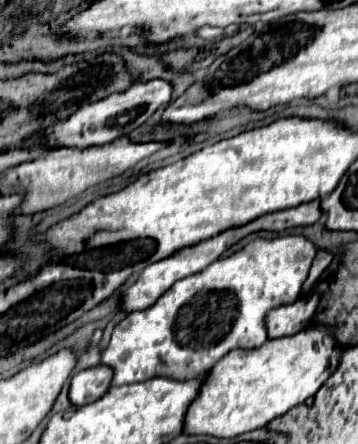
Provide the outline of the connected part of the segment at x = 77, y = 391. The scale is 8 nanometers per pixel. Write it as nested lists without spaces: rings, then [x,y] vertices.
[[[106,366],[86,368],[78,374],[74,374],[72,382],[70,382],[70,402],[74,406],[86,406],[86,404],[102,398],[110,388],[112,378],[114,378],[114,370],[110,370]]]

